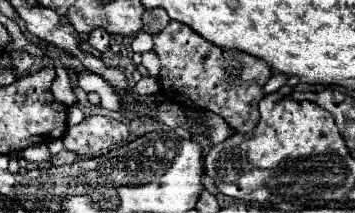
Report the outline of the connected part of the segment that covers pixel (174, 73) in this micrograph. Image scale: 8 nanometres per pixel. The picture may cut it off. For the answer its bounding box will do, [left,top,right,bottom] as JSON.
[153,21,273,133]

